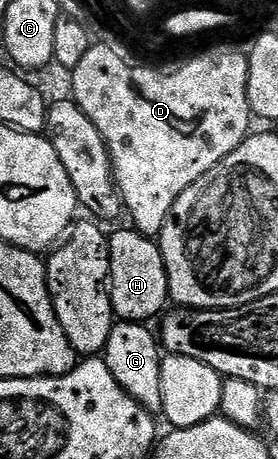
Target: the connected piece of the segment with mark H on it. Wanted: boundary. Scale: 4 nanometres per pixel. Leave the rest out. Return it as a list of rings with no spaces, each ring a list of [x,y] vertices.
[[[127,228],[113,232],[108,239],[112,312],[120,321],[148,323],[151,317],[159,318],[165,312],[164,304],[169,304],[168,272],[159,244],[151,237],[143,237],[135,228]]]

